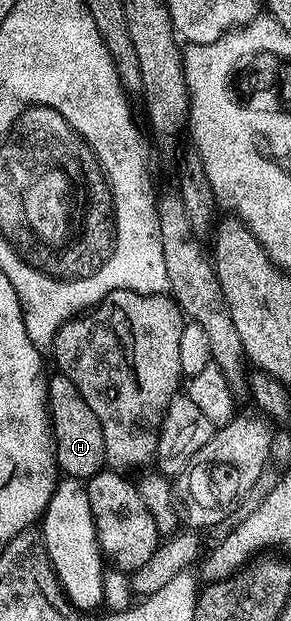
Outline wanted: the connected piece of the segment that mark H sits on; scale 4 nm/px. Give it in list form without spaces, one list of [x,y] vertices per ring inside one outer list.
[[[62,374],[52,375],[47,382],[47,414],[51,417],[51,438],[55,442],[55,463],[59,466],[59,471],[64,477],[86,482],[98,472],[104,471],[107,464],[105,454],[105,434],[101,434],[101,422],[93,410],[89,410],[89,402],[81,398],[77,386],[69,382]]]

